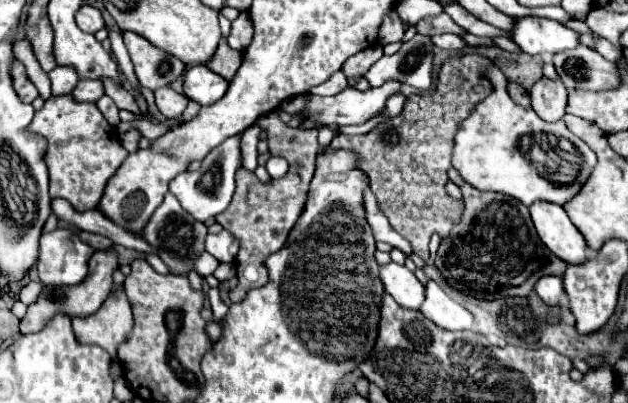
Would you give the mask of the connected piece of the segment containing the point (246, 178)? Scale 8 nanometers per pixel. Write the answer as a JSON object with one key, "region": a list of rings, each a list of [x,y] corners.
{"region":[[[275,113],[261,117],[257,125],[267,133],[267,145],[269,145],[271,155],[285,157],[289,163],[289,171],[281,179],[271,179],[269,183],[261,183],[255,177],[255,173],[241,169],[237,191],[229,209],[225,209],[225,213],[219,213],[215,217],[215,221],[221,227],[233,231],[241,241],[241,249],[235,259],[239,283],[233,291],[229,291],[229,297],[233,303],[243,301],[249,289],[261,287],[267,283],[265,259],[277,249],[281,249],[281,245],[285,245],[289,231],[293,229],[293,225],[297,223],[303,211],[303,205],[307,201],[307,189],[315,173],[315,157],[317,157],[317,133],[315,131],[289,127]]]}

